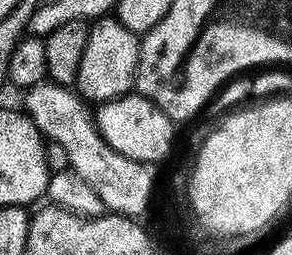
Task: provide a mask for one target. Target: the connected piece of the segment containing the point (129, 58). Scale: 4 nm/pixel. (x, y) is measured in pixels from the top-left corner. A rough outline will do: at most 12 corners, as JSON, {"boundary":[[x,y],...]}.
{"boundary":[[116,16],[89,28],[77,94],[93,104],[134,89],[141,39]]}

